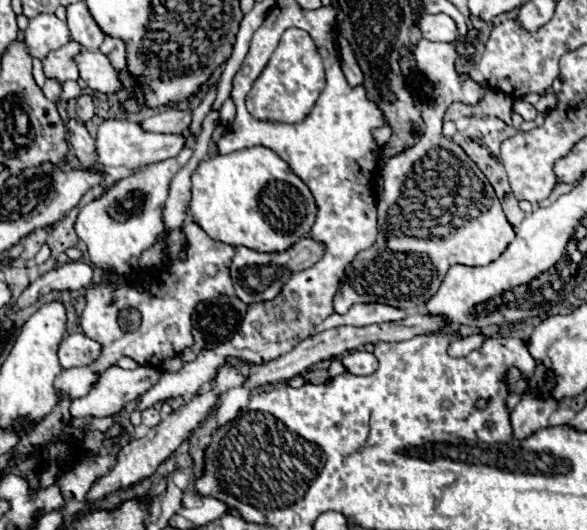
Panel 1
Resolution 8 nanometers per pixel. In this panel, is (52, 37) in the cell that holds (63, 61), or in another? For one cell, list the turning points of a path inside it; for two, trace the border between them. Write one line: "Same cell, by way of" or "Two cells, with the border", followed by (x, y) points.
Two cells, with the border (42, 62), (51, 52), (56, 52), (58, 49), (60, 49), (60, 47), (67, 45), (71, 40)

